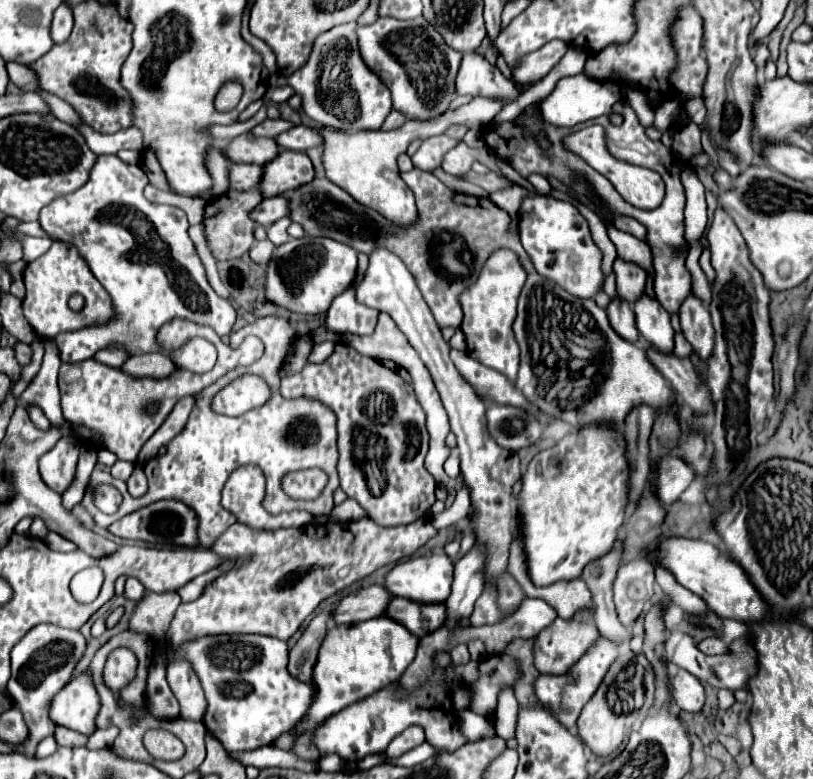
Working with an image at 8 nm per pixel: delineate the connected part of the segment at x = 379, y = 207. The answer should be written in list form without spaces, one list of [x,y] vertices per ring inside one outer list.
[[[474,98],[470,104],[460,106],[456,110],[448,110],[444,118],[434,120],[408,120],[404,126],[384,132],[384,130],[362,130],[362,132],[328,132],[324,134],[324,168],[330,182],[338,184],[342,190],[346,190],[358,204],[364,204],[366,208],[376,210],[380,216],[384,216],[388,222],[392,222],[396,228],[408,228],[414,220],[418,220],[414,194],[410,188],[406,188],[404,180],[400,178],[396,158],[406,152],[410,142],[414,140],[426,140],[436,134],[444,134],[452,124],[464,124],[468,128],[482,128],[490,118],[498,114],[502,108],[502,102],[488,100],[488,98]]]

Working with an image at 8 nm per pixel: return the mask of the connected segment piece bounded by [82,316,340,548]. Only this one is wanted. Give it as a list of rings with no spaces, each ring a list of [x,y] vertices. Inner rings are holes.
[[[264,316],[264,318],[258,318],[254,324],[248,324],[242,330],[234,332],[230,336],[230,346],[238,348],[242,344],[242,340],[250,334],[262,340],[262,344],[264,344],[262,358],[250,366],[234,368],[232,372],[228,372],[226,376],[222,376],[220,380],[216,380],[214,384],[210,384],[208,388],[204,388],[202,392],[198,392],[194,396],[196,404],[194,404],[194,410],[188,418],[184,432],[168,444],[166,452],[160,458],[156,458],[156,460],[152,458],[150,462],[146,462],[144,470],[148,474],[148,492],[142,498],[122,496],[124,500],[122,500],[118,512],[104,514],[102,510],[96,508],[94,496],[90,496],[90,492],[86,492],[82,504],[94,516],[98,526],[108,528],[116,520],[124,518],[130,512],[136,512],[138,508],[144,508],[150,502],[156,502],[162,498],[174,498],[174,500],[186,502],[190,508],[196,510],[198,520],[200,520],[200,524],[198,524],[200,546],[210,548],[218,540],[218,536],[222,536],[222,532],[230,524],[236,522],[236,518],[220,506],[222,486],[236,468],[240,468],[244,464],[254,464],[254,454],[276,454],[276,464],[268,464],[266,468],[262,468],[262,472],[266,476],[266,498],[264,498],[266,512],[282,514],[282,512],[292,512],[292,510],[306,510],[312,516],[328,516],[332,512],[332,508],[334,508],[332,494],[340,486],[338,474],[336,474],[336,464],[338,464],[336,416],[330,408],[326,408],[326,404],[318,404],[316,400],[306,400],[304,396],[286,400],[278,394],[280,372],[286,364],[286,358],[290,356],[290,342],[294,342],[298,336],[296,328],[282,316]],[[242,374],[258,374],[258,376],[266,378],[274,390],[270,402],[266,402],[264,406],[258,406],[242,416],[236,416],[236,418],[212,412],[210,410],[212,396]],[[304,468],[322,468],[328,474],[326,496],[320,496],[318,500],[292,500],[282,492],[282,488],[280,488],[282,476],[286,472],[304,470]]]

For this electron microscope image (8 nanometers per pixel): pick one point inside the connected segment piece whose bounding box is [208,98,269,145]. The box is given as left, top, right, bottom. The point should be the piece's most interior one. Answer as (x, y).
(223, 133)

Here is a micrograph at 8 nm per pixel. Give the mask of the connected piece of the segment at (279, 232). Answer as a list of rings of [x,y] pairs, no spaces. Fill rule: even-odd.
[[[282,218],[278,222],[274,222],[270,228],[268,228],[268,238],[272,240],[274,246],[278,244],[284,244],[286,240],[290,240],[290,234],[288,234],[288,226],[292,224],[290,218]]]

